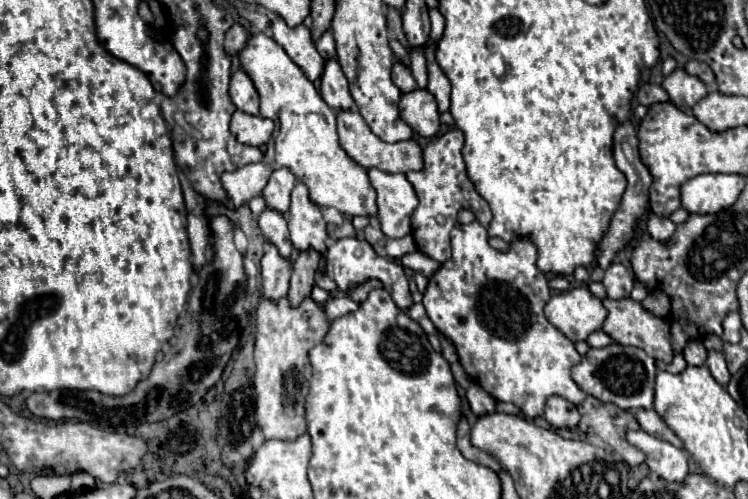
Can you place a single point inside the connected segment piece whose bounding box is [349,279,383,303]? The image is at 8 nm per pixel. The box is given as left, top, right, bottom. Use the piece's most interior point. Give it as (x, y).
(358, 294)

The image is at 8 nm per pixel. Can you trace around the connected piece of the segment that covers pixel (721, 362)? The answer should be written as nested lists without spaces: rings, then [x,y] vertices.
[[[710,350],[708,356],[706,356],[706,366],[710,368],[712,376],[714,376],[722,386],[728,384],[728,380],[730,380],[730,372],[728,372],[728,368],[726,368],[726,360],[724,360],[724,354],[722,354],[722,352]]]

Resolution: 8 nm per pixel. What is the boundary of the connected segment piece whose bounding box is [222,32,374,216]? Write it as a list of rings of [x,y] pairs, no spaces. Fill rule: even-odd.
[[[258,32],[250,36],[246,48],[240,52],[240,62],[246,74],[252,78],[260,96],[276,96],[280,130],[274,138],[274,158],[262,158],[258,164],[242,166],[234,172],[222,174],[222,184],[234,206],[240,208],[252,198],[260,196],[270,172],[286,166],[300,182],[308,186],[312,202],[320,208],[332,206],[346,216],[370,216],[364,204],[368,192],[372,192],[374,188],[368,180],[366,170],[340,148],[336,136],[336,112],[328,108],[314,84],[290,60],[286,50],[272,38]]]

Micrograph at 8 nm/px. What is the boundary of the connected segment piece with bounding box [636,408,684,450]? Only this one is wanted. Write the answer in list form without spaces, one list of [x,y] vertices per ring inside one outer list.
[[[636,410],[636,420],[638,424],[642,426],[644,432],[648,432],[650,436],[656,436],[656,438],[662,438],[670,444],[674,444],[676,448],[682,448],[684,450],[684,442],[664,424],[664,420],[654,412],[654,410]]]

